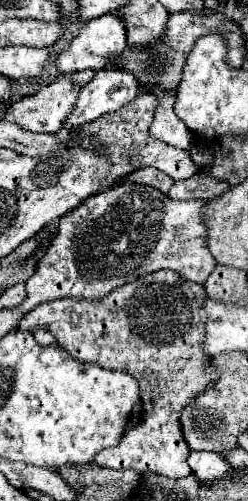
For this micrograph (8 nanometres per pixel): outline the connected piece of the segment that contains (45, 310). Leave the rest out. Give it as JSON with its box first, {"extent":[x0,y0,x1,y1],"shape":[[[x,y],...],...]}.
{"extent":[18,270,216,480],"shape":[[[158,270],[146,274],[140,280],[118,286],[116,290],[112,290],[112,294],[108,294],[98,302],[90,302],[82,298],[42,302],[34,310],[30,310],[30,314],[24,314],[24,318],[20,318],[18,330],[28,330],[30,334],[36,332],[36,326],[44,326],[44,330],[52,330],[58,344],[72,358],[88,364],[98,364],[108,370],[122,370],[132,378],[136,378],[140,388],[144,422],[128,430],[118,446],[98,452],[94,460],[98,466],[114,468],[114,470],[132,468],[138,472],[154,472],[172,480],[186,478],[188,474],[192,474],[188,466],[190,450],[182,438],[178,416],[182,406],[186,406],[196,394],[200,394],[200,390],[206,390],[206,386],[210,386],[210,382],[216,378],[214,370],[210,368],[210,360],[202,350],[204,322],[206,322],[206,314],[202,310],[202,298],[204,298],[202,284],[186,282],[172,270]]]}

